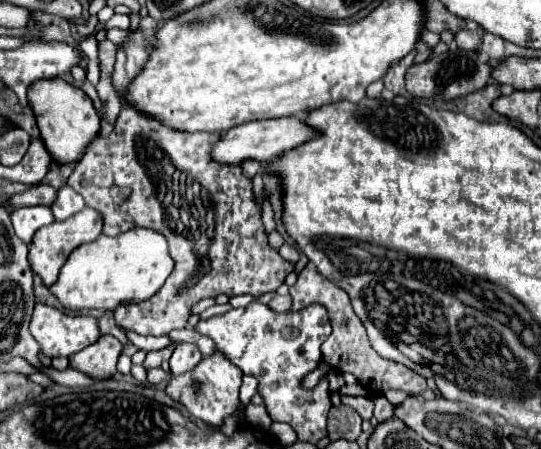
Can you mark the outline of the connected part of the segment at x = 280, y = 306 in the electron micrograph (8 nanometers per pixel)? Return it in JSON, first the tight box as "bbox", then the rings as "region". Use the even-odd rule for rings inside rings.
{"bbox":[268,296,290,312],"region":[[[272,296],[272,300],[268,302],[268,306],[270,306],[270,310],[274,310],[274,312],[288,312],[290,310],[290,296]]]}

